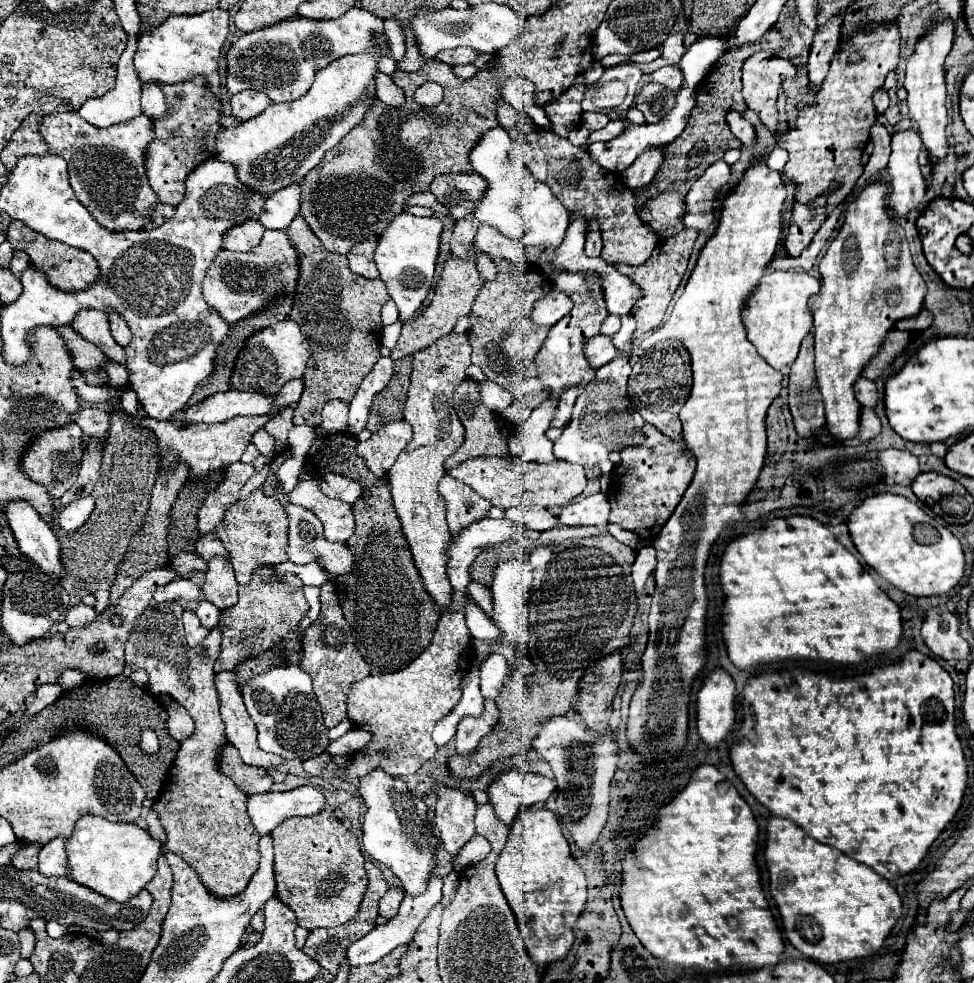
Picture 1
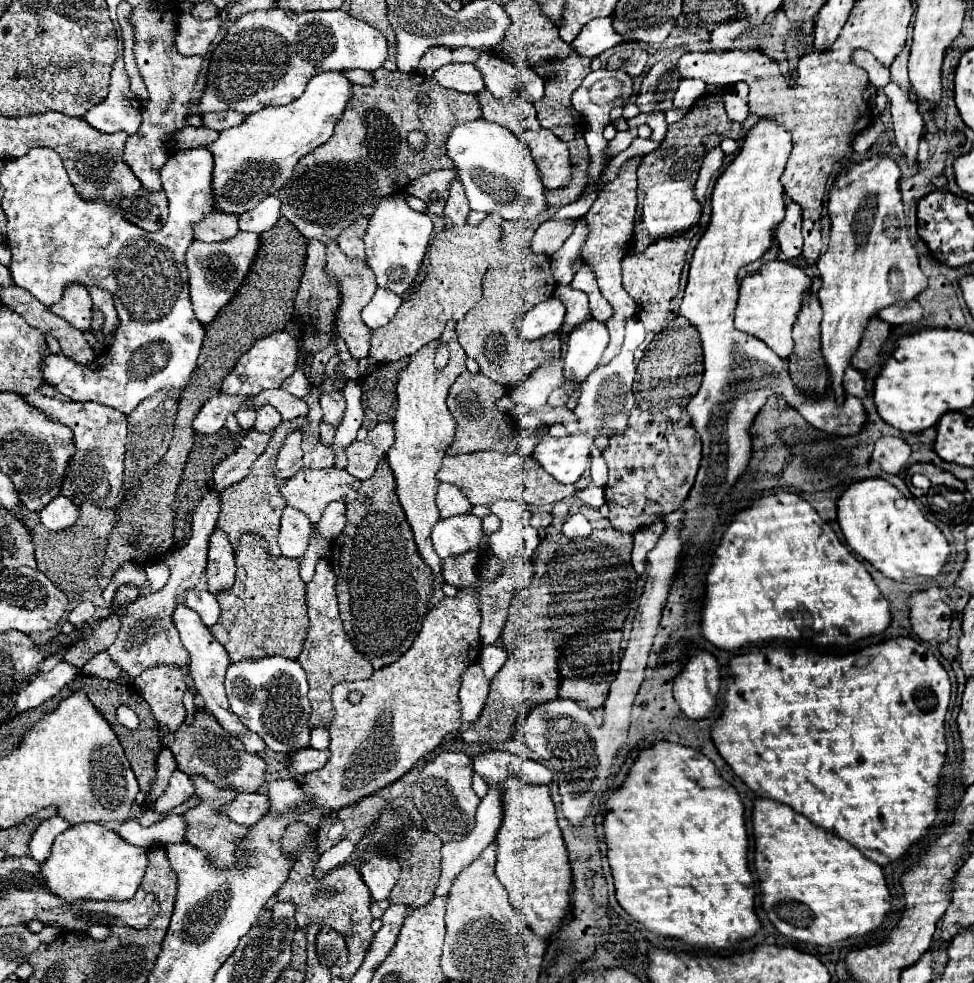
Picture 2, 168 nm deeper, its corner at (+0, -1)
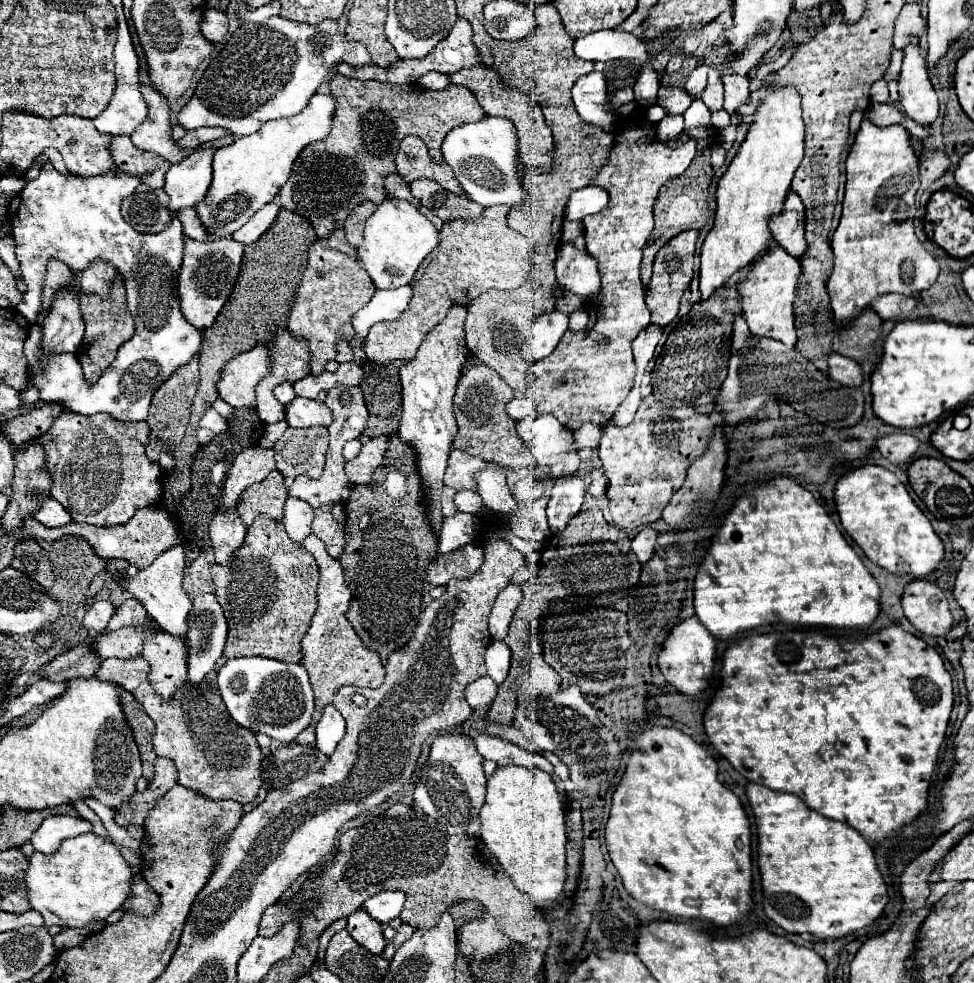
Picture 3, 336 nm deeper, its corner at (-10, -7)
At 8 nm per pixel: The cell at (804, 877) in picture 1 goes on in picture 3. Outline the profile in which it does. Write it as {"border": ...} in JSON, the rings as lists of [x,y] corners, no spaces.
{"border":[[[759,784],[747,786],[749,804],[757,822],[759,836],[759,872],[763,884],[763,910],[765,914],[791,934],[811,934],[817,938],[841,938],[851,932],[873,924],[885,910],[889,896],[887,884],[877,868],[873,848],[861,834],[851,830],[845,822],[829,820],[809,810],[801,798],[785,792],[773,792]]]}

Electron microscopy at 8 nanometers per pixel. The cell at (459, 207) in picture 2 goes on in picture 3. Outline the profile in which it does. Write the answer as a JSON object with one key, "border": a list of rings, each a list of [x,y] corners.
{"border":[[[407,136],[399,146],[395,162],[397,162],[397,170],[399,170],[401,178],[407,184],[413,182],[415,178],[431,178],[431,180],[437,180],[445,190],[449,190],[461,198],[467,198],[467,194],[463,194],[463,188],[459,188],[459,182],[457,182],[455,174],[451,172],[449,164],[445,164],[445,162],[435,164],[429,158],[427,146],[421,138]]]}

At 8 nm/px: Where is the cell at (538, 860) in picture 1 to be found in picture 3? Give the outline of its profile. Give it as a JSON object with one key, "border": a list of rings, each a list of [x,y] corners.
{"border":[[[499,766],[495,774],[487,780],[487,800],[479,812],[481,816],[481,840],[499,860],[503,870],[509,874],[513,884],[525,892],[539,912],[547,912],[549,904],[557,904],[565,890],[565,804],[555,788],[551,776],[537,768],[519,768],[519,766]]]}

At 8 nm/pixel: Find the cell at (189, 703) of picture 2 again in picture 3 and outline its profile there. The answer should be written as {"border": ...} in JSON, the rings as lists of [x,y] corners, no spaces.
{"border":[[[199,594],[193,600],[191,620],[189,620],[189,642],[191,642],[191,654],[187,658],[189,666],[189,682],[199,684],[205,678],[209,678],[217,666],[217,660],[223,656],[223,646],[227,640],[227,618],[223,614],[223,608],[217,602],[215,594]]]}

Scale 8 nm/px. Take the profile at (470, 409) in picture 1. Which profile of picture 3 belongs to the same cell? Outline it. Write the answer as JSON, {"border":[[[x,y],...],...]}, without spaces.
{"border":[[[485,364],[479,366],[471,366],[463,372],[459,386],[457,386],[457,394],[455,394],[455,418],[459,424],[459,432],[455,436],[453,448],[465,450],[471,456],[483,458],[487,462],[495,462],[495,464],[505,464],[505,466],[513,466],[513,468],[525,468],[525,466],[533,466],[535,460],[529,454],[529,450],[525,448],[523,438],[517,434],[515,430],[515,420],[507,416],[505,406],[507,402],[511,402],[513,396],[513,388],[509,384],[503,382],[503,378],[499,378],[499,374],[495,370],[491,370]]]}

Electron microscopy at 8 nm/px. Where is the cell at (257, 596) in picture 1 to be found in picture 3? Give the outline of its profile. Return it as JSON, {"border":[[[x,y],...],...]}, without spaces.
{"border":[[[257,516],[247,530],[243,548],[235,556],[235,564],[231,568],[213,564],[211,574],[217,586],[215,596],[229,622],[225,658],[265,656],[281,662],[301,660],[301,640],[317,606],[319,570],[315,558],[305,548],[291,544],[281,522]]]}

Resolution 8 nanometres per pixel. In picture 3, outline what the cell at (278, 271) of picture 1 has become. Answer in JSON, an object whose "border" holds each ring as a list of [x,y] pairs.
{"border":[[[217,238],[211,242],[197,242],[185,240],[185,256],[183,268],[179,272],[179,296],[183,304],[183,314],[195,328],[211,328],[217,314],[221,312],[223,304],[233,292],[237,282],[241,260],[243,260],[245,244],[237,244],[233,238]]]}

